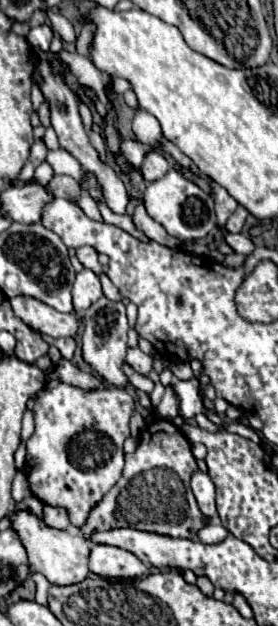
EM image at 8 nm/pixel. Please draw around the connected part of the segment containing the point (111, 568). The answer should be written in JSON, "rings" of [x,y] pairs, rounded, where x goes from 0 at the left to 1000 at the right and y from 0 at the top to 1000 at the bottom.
{"rings":[[[385,869],[327,872],[320,911],[371,923],[507,923],[536,917],[536,907],[486,885]]]}

